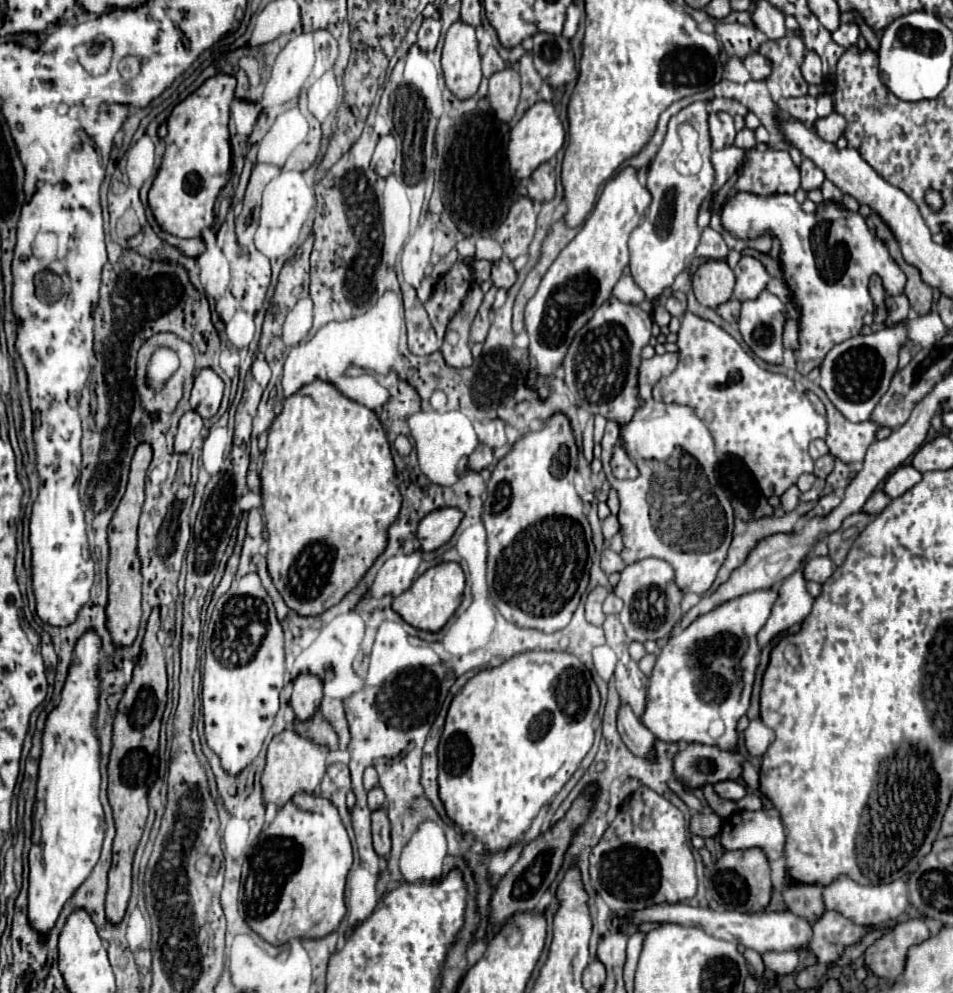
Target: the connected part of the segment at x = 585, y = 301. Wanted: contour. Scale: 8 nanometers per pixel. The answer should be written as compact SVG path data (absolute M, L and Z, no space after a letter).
M635 167L621 169L611 181L607 181L591 217L575 239L561 251L551 269L545 273L537 293L525 307L525 327L529 333L529 355L537 361L529 373L529 385L533 385L541 397L551 391L551 375L557 365L563 363L567 347L573 335L593 317L595 309L611 297L613 285L619 281L623 267L629 263L627 239L631 231L643 221L645 211L651 205L651 193L637 179Z

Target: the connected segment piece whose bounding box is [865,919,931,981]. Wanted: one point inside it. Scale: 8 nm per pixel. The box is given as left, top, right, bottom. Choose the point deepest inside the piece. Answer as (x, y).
(887, 956)

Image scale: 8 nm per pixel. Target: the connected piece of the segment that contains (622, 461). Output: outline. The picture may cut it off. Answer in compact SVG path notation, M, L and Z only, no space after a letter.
M617 445L615 451L613 451L611 467L613 467L613 475L617 479L635 479L639 475L635 463L627 457L627 453L625 453L625 449L621 445Z

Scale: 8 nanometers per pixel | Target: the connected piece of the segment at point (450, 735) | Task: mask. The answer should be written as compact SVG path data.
M541 649L527 651L527 653L519 653L511 659L507 659L499 667L479 671L473 679L467 681L467 685L451 701L445 729L443 729L441 743L439 743L439 797L445 805L449 819L455 821L455 825L461 825L461 829L465 833L473 833L473 837L477 841L483 841L487 845L487 851L499 851L499 849L505 849L505 847L513 845L515 841L519 841L523 837L523 833L531 827L531 821L541 811L541 807L545 803L549 803L561 791L561 787L571 779L571 775L575 773L575 769L579 767L579 763L583 761L587 751L591 749L593 735L595 735L593 719L597 715L597 709L599 709L599 689L591 677L589 669L575 655L569 655L569 653L541 651Z

